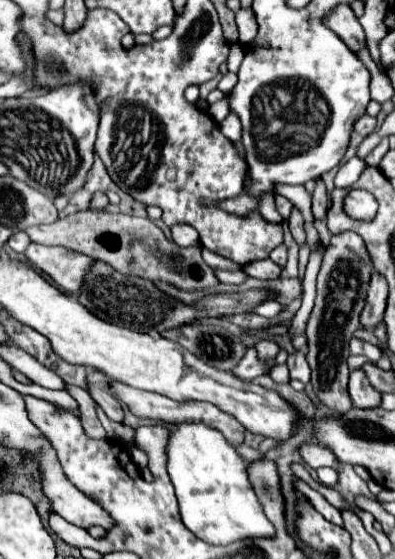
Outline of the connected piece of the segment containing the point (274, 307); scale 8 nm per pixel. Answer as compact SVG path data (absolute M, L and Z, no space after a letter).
M269 301L269 303L261 303L261 307L257 307L255 313L263 315L267 319L273 319L273 317L279 317L285 309L287 309L287 305L281 305L277 301Z

